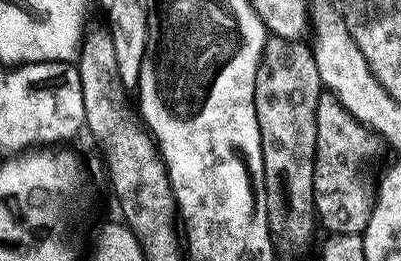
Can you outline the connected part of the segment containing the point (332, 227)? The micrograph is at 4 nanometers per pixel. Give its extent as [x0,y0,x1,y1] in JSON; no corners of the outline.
[311,110,378,236]

